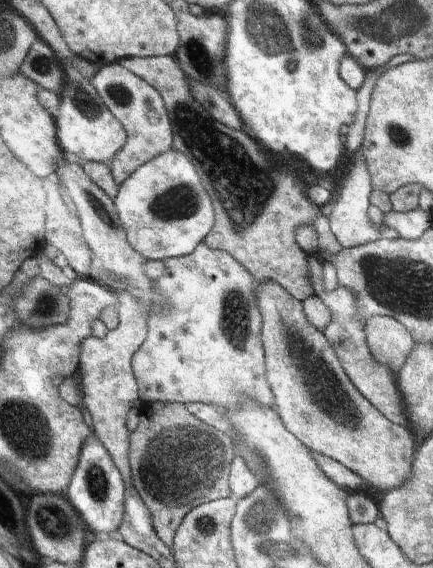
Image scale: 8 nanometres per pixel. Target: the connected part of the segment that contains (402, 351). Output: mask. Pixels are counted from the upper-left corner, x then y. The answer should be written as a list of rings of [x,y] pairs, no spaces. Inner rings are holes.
[[[371,315],[364,329],[373,358],[397,374],[415,345],[407,328],[387,315]]]

